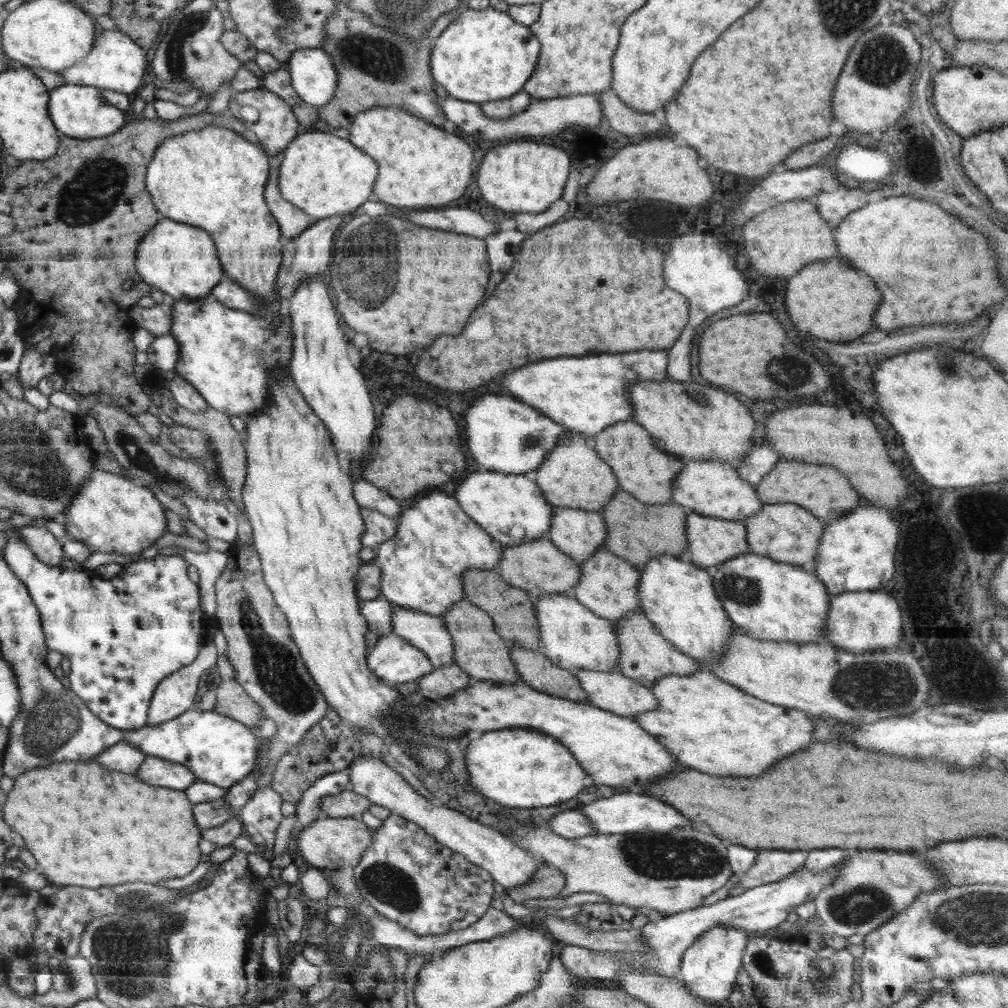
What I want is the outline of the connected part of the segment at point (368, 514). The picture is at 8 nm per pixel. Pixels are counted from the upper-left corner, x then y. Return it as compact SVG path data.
M361 507L365 531L361 538L362 547L378 547L382 542L390 540L397 531L397 520L374 509Z

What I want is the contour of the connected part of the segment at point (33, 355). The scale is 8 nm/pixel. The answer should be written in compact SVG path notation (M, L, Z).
M30 346L23 352L19 374L24 387L36 387L44 376L55 372L55 358L52 355L43 355L35 346Z

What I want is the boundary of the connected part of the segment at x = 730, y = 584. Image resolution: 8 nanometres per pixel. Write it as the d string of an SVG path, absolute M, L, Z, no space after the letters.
M750 552L716 567L713 576L716 596L733 624L744 627L744 634L758 640L799 645L824 637L822 627L827 624L832 596L814 573Z

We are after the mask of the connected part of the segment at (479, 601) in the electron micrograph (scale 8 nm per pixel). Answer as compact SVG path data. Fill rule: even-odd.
M469 568L462 573L465 598L490 615L496 632L513 646L539 650L540 631L535 613L534 598L525 590L504 582L497 570Z

